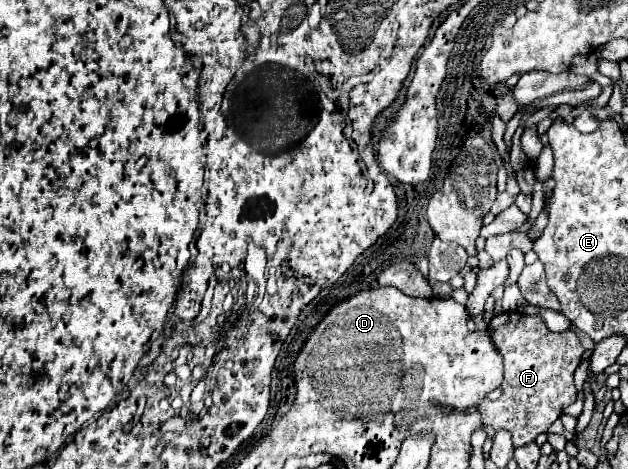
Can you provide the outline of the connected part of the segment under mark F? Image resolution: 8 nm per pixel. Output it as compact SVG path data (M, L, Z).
M518 311L492 317L488 333L504 359L504 383L500 399L486 399L480 403L478 409L482 413L482 421L492 429L508 429L512 433L514 447L532 443L538 433L548 431L548 427L560 417L562 409L570 407L578 399L574 369L580 365L584 347L572 329L554 333L548 331L540 317Z

